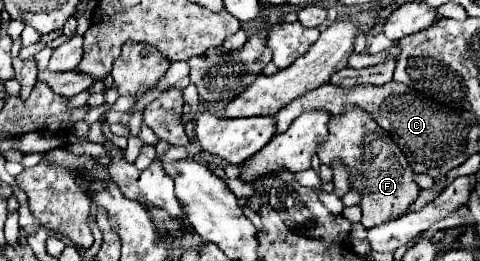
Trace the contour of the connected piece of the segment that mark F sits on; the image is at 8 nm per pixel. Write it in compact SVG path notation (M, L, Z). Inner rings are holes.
M345 106L341 114L331 116L327 128L329 134L319 144L317 156L323 164L331 166L331 162L339 158L351 168L349 186L363 194L361 224L373 228L375 224L387 222L391 216L405 214L409 204L419 196L419 186L413 182L413 170L391 136L379 128L367 110L359 106Z

